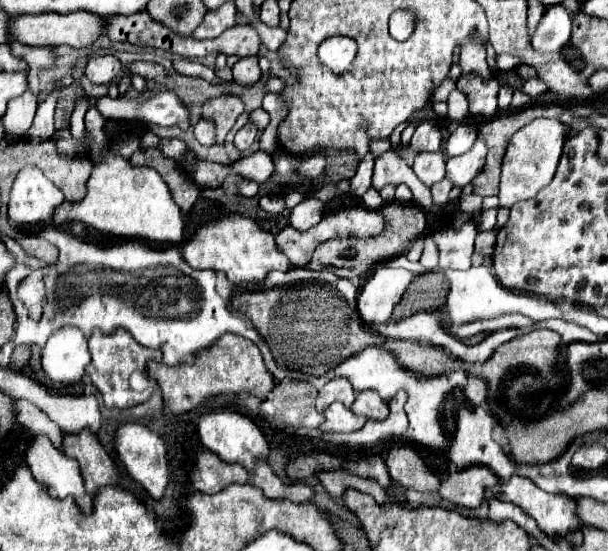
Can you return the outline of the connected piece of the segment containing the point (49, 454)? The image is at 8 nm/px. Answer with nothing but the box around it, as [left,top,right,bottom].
[25,435,93,513]

